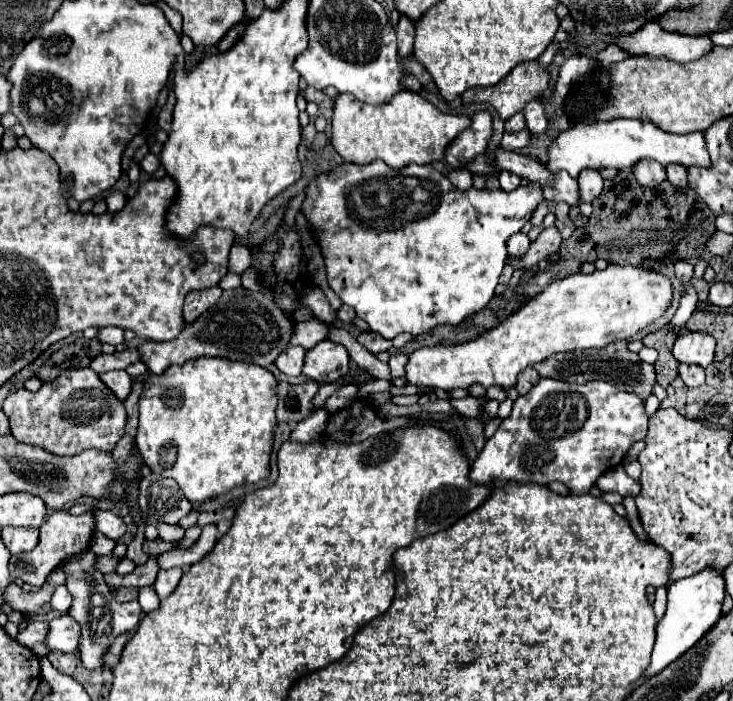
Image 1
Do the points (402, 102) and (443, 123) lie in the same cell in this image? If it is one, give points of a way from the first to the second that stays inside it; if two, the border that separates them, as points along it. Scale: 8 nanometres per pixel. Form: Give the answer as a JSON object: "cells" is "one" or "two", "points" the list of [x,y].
{"cells":"one","points":[[426,115]]}

